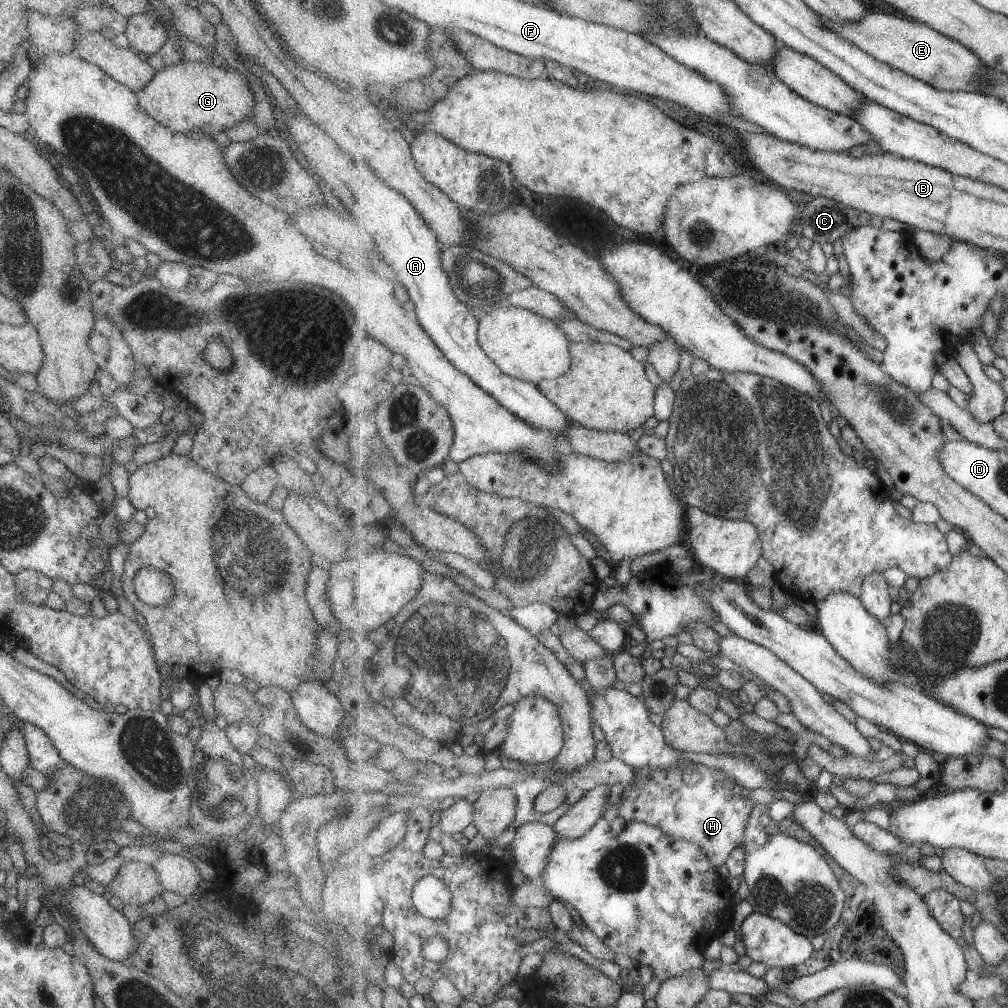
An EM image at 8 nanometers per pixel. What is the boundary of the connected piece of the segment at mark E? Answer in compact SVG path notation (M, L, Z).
M867 12L867 18L863 18L863 22L837 24L829 18L822 20L831 31L835 30L871 56L924 80L939 90L983 94L981 90L991 90L991 86L995 86L995 82L991 82L991 74L987 74L990 67L970 47L949 38L926 22L899 18L885 12Z

